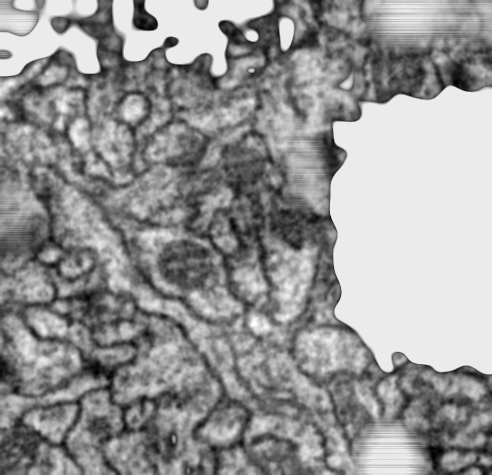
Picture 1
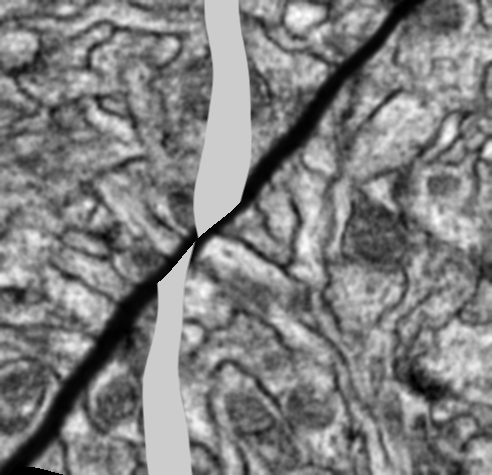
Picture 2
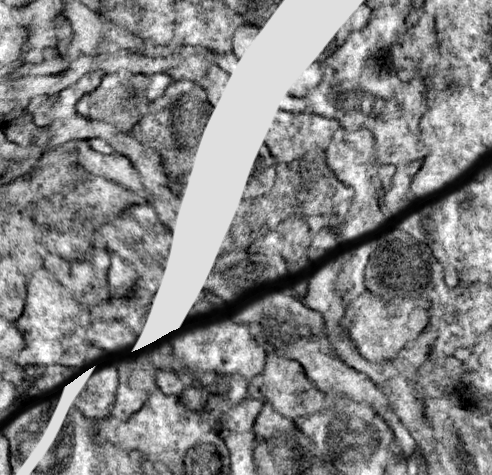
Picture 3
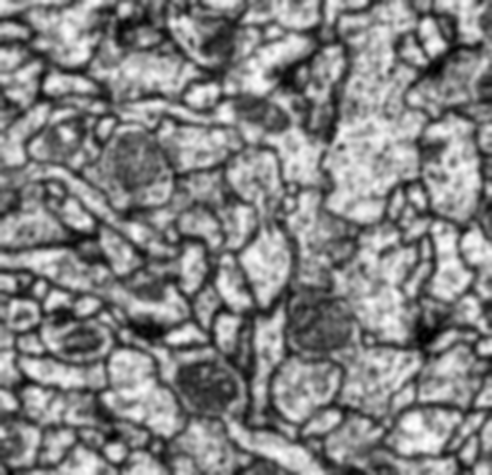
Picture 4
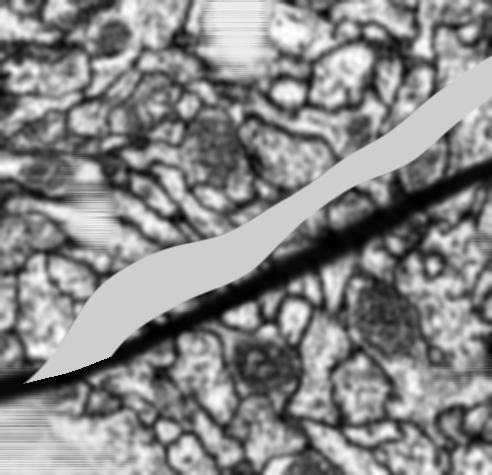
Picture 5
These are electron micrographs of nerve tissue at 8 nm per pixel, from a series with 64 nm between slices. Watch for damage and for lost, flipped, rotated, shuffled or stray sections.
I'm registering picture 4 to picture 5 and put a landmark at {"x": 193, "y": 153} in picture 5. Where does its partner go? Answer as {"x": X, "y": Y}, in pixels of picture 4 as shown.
{"x": 113, "y": 169}

